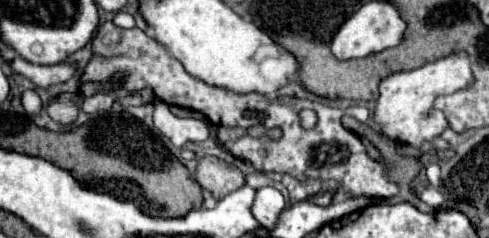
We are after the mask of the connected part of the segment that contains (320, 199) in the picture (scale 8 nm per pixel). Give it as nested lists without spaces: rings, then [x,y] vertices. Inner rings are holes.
[[[335,189],[333,191],[323,191],[323,193],[313,193],[307,197],[309,203],[313,205],[333,205],[333,197],[335,197]]]

